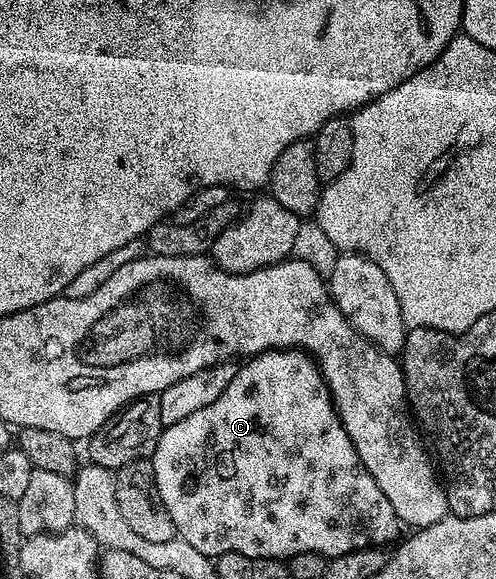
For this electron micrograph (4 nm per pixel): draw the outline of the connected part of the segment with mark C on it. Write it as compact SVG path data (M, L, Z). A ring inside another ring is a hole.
M268 349L265 353L256 353L254 357L244 360L236 368L233 379L229 379L229 387L225 387L225 391L221 391L221 395L217 395L217 399L213 399L209 407L201 407L201 411L193 411L189 419L181 419L181 423L173 423L164 428L155 453L149 460L157 479L157 491L161 491L165 511L169 511L169 519L173 519L176 534L182 541L189 543L189 547L197 547L201 555L212 559L226 553L290 559L301 551L317 551L330 559L362 549L390 546L390 541L401 530L397 511L393 511L393 506L389 504L389 499L385 499L381 487L373 483L373 475L365 471L349 439L339 413L335 410L335 404L331 401L331 392L327 389L323 373L315 364L315 358L298 349Z

